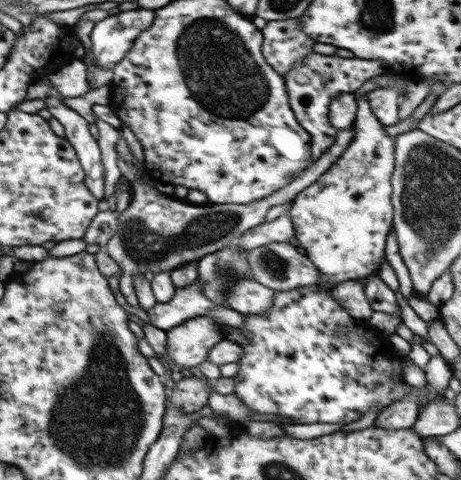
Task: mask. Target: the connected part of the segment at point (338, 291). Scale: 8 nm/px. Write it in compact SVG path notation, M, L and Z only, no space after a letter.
M355 280L341 281L333 287L333 295L333 299L350 312L352 318L363 322L370 320L373 310L360 283Z

